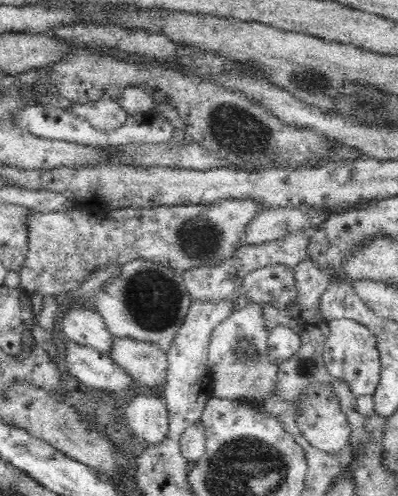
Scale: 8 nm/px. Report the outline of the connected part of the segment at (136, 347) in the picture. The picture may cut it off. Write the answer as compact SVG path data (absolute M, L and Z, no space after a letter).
M113 335L109 354L138 384L150 389L164 386L167 354L158 344Z

